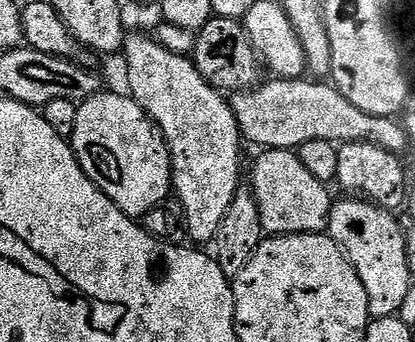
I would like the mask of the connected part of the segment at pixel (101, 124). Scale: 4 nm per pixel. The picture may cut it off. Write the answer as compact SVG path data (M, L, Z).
M101 90L89 100L79 101L76 110L76 121L74 122L74 134L70 138L70 143L72 149L76 151L76 157L84 173L86 173L86 175L88 175L88 177L90 177L90 179L94 181L94 183L96 183L96 185L98 185L98 187L100 187L126 215L133 218L143 218L147 212L154 210L157 206L164 203L165 200L169 199L170 193L172 192L172 159L170 158L168 144L164 141L164 136L161 134L160 128L145 114L139 102L133 100L131 95L123 95L124 96L119 96L116 92Z

